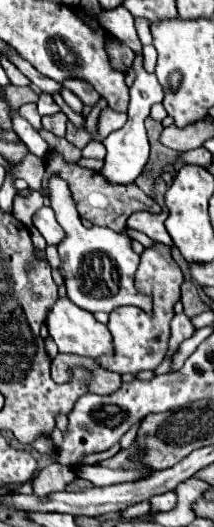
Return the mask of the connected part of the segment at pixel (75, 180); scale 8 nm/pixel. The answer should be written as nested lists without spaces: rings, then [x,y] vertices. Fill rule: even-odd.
[[[50,152],[50,160],[46,162],[46,176],[44,176],[44,188],[42,192],[46,192],[46,182],[48,182],[48,176],[50,174],[58,174],[62,176],[70,190],[72,190],[72,196],[74,196],[74,202],[78,206],[78,214],[86,220],[90,220],[94,226],[106,226],[106,228],[112,228],[116,232],[122,232],[124,226],[126,226],[126,220],[132,212],[138,212],[138,210],[148,210],[148,212],[160,212],[162,208],[150,198],[146,196],[136,184],[126,184],[126,186],[116,186],[116,184],[110,184],[106,182],[98,172],[94,170],[86,170],[86,168],[80,168],[78,164],[68,164],[64,162],[64,158],[56,152]]]

